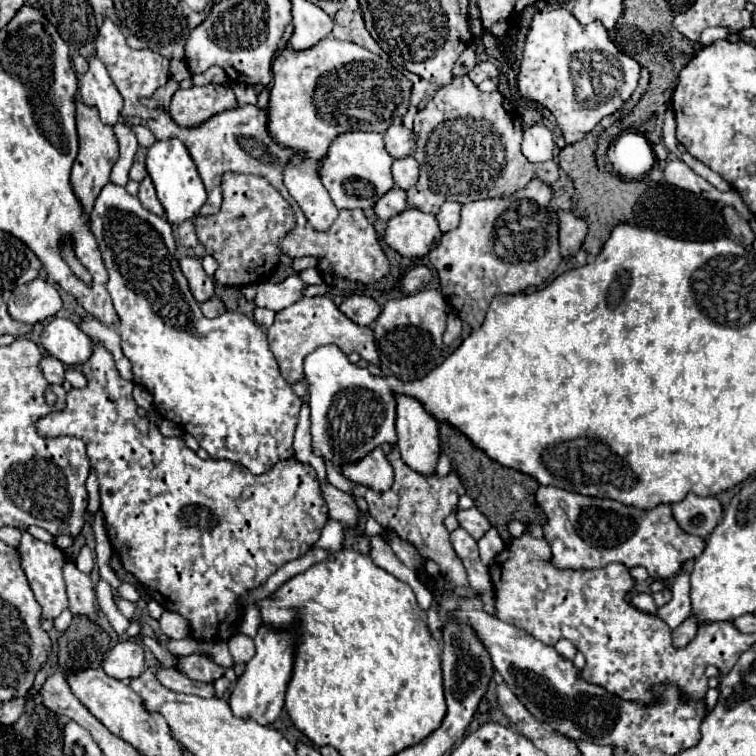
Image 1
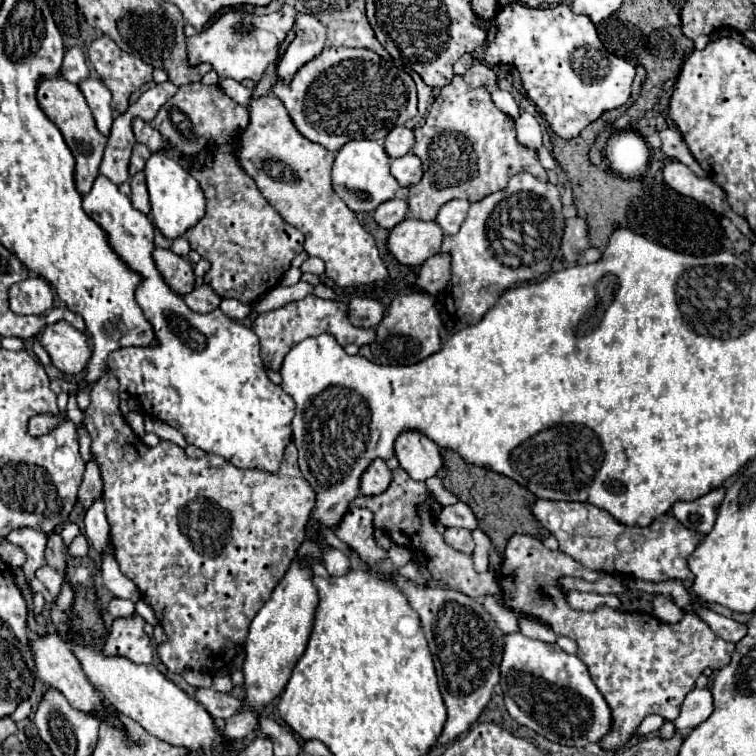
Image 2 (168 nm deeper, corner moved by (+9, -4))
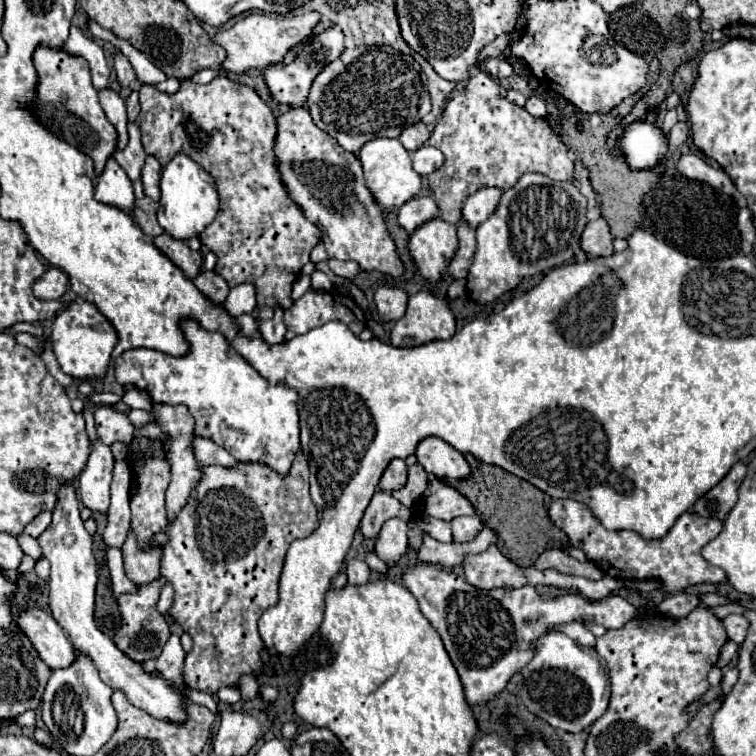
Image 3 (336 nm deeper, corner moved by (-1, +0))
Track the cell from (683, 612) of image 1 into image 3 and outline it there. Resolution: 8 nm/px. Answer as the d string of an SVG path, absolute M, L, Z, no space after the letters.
M729 615L729 617L723 619L723 625L725 625L725 631L727 631L727 637L733 639L737 645L741 645L745 641L749 621L743 615Z

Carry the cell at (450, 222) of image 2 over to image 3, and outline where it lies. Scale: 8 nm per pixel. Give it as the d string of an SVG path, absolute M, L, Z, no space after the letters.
M485 187L479 189L477 193L473 193L463 207L463 221L467 221L469 225L477 227L479 223L487 221L489 215L495 211L495 207L499 205L499 195L503 191L499 187Z

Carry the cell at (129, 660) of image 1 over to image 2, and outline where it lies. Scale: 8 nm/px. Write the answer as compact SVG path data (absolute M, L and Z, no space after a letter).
M139 615L129 619L115 619L105 641L105 655L121 655L133 663L151 663L153 645L143 631L145 621Z

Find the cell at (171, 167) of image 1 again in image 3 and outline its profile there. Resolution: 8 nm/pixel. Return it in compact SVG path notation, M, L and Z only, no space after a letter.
M183 153L175 155L171 163L163 167L161 175L161 201L157 221L165 229L165 233L181 241L197 237L215 219L217 209L219 209L219 195L213 177L187 155Z

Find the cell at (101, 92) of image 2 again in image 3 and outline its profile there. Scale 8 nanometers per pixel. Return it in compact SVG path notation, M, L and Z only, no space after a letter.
M103 89L99 91L99 99L101 99L101 107L107 115L107 119L113 123L113 127L117 129L117 149L123 149L129 141L127 135L127 111L125 111L125 101L121 99L119 93L111 91L111 89Z

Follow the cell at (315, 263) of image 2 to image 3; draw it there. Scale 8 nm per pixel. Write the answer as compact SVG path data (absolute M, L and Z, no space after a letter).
M329 259L329 267L333 269L335 275L345 277L345 279L353 279L359 273L359 265L355 261L337 261L337 259Z

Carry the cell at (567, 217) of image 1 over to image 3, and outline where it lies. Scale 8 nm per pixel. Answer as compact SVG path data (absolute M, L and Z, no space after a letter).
M605 219L589 221L583 235L581 235L581 247L589 255L613 255L613 235L609 231L609 225Z

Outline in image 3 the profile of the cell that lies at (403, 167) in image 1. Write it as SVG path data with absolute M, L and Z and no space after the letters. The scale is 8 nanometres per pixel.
M431 145L419 147L411 157L413 157L413 169L423 177L437 171L443 165L443 153Z

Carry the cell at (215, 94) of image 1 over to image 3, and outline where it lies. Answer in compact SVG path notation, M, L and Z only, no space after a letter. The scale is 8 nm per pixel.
M223 73L207 85L181 81L179 91L173 95L161 93L153 85L141 85L139 103L141 113L137 117L137 125L141 127L145 151L149 155L155 155L161 165L167 165L177 153L183 153L197 161L215 179L221 197L219 213L215 221L207 225L205 231L199 235L201 243L217 255L215 271L225 277L229 287L253 283L257 287L259 305L277 305L283 311L291 307L291 287L297 281L303 265L309 261L309 253L313 251L313 247L321 243L321 231L303 215L301 207L289 197L289 191L281 181L277 159L273 153L277 119L271 107L255 93L255 89L237 83Z

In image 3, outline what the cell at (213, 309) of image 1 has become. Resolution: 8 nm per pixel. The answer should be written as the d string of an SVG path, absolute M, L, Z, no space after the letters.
M201 271L193 283L197 285L197 289L201 293L205 293L209 299L213 299L215 303L223 303L227 299L227 293L229 293L229 285L227 281L215 273L215 271Z

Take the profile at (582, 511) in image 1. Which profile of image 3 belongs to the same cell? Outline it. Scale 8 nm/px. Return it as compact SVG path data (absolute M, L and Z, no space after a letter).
M555 499L549 507L551 521L567 533L573 547L585 551L589 561L593 561L601 571L619 579L649 579L661 583L663 593L679 593L691 585L699 583L723 583L727 575L723 569L707 563L701 549L719 535L723 523L719 519L703 519L695 513L683 513L663 539L647 541L633 531L607 531L579 501Z

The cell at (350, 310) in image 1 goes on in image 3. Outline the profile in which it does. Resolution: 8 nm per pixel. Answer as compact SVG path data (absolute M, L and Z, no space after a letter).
M379 287L375 293L377 313L383 321L397 321L405 315L407 309L407 293L403 289Z

